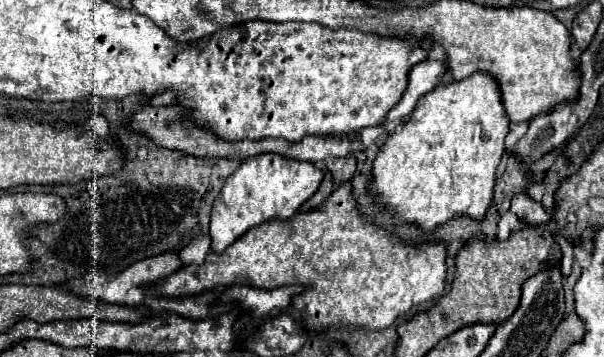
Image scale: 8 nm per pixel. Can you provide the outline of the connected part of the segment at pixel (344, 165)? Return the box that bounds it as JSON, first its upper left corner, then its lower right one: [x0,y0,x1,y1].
[325,156,357,184]

